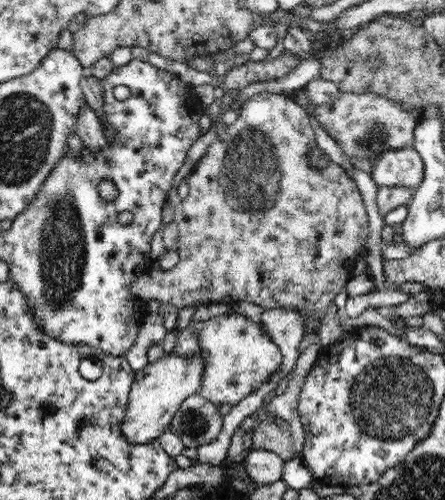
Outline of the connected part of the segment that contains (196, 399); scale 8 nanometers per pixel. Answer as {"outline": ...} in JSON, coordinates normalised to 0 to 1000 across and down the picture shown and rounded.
{"outline":[[[447,784],[427,790],[387,836],[389,866],[425,896],[443,896],[479,884],[501,852],[492,812],[465,802]]]}

